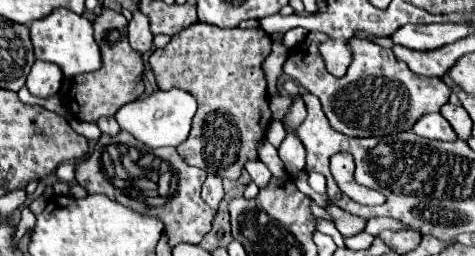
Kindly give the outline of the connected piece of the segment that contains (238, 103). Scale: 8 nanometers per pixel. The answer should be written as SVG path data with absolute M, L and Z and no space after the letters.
M194 23L172 35L164 49L156 49L150 55L148 63L156 75L158 89L184 89L198 101L192 131L178 147L188 165L222 179L238 179L246 161L258 159L258 145L274 119L262 73L262 61L270 47L272 39L262 29L220 29L208 23Z

